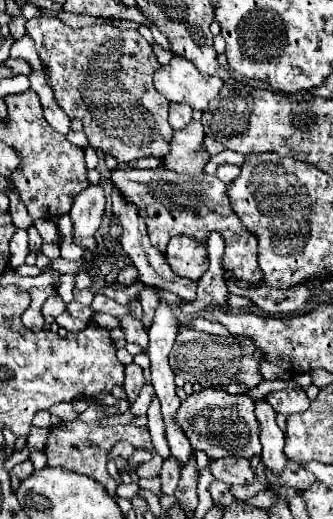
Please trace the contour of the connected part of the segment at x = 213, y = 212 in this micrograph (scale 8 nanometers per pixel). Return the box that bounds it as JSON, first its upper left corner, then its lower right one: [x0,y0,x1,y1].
[108,166,264,286]

